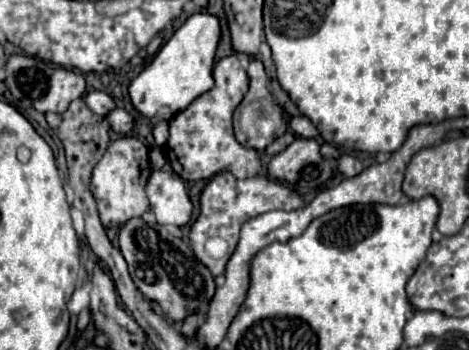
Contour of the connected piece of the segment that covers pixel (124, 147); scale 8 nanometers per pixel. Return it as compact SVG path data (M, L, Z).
M121 137L107 147L103 159L95 165L91 177L91 193L97 199L97 209L103 227L119 229L129 219L141 217L145 211L149 211L145 183L151 175L151 165L147 153L149 149L135 137Z

